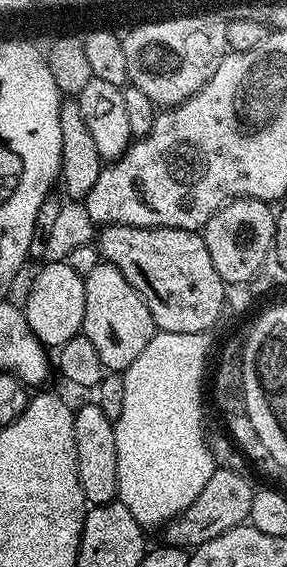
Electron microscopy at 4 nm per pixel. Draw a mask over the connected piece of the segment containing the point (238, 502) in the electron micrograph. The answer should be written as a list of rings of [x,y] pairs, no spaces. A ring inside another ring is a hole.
[[[224,467],[215,470],[209,477],[205,489],[197,493],[197,501],[189,505],[189,509],[182,511],[175,519],[162,528],[162,542],[172,547],[194,549],[205,541],[213,541],[213,537],[221,537],[234,527],[242,527],[248,522],[253,497],[256,488],[246,479],[246,474],[230,471]]]

